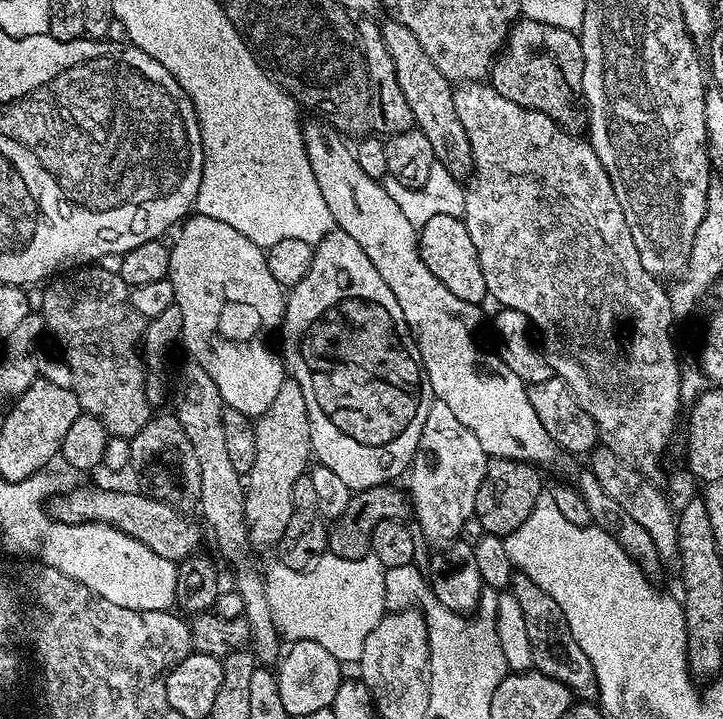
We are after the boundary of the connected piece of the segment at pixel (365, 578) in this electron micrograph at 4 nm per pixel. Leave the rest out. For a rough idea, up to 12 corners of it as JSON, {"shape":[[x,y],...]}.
{"shape":[[371,554],[263,573],[281,637],[360,661],[386,615]]}

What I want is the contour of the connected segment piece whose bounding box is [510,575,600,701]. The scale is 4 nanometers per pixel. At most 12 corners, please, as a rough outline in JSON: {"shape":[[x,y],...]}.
{"shape":[[526,575],[511,585],[535,671],[579,699],[600,695],[596,671],[562,606]]}

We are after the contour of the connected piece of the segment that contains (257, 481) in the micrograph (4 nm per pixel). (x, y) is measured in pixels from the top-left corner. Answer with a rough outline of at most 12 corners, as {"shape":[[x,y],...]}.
{"shape":[[286,378],[255,421],[244,521],[279,545],[309,471],[310,396]]}

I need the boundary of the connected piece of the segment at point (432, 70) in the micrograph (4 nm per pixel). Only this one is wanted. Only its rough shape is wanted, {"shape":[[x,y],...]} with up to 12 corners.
{"shape":[[399,19],[385,46],[415,127],[430,142],[466,136],[454,84]]}

